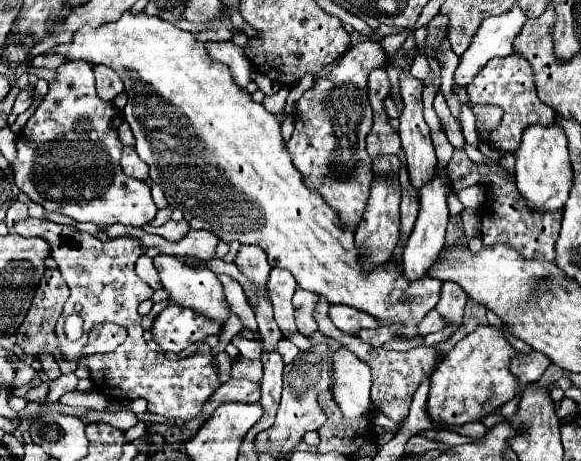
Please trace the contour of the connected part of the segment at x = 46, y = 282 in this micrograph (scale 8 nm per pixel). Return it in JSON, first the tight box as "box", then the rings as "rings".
{"box":[19,270,69,356],"rings":[[[45,270],[39,286],[37,286],[37,292],[35,292],[35,298],[31,302],[31,308],[23,320],[23,324],[19,326],[19,332],[23,334],[23,338],[19,338],[19,346],[27,352],[27,354],[39,354],[43,350],[47,352],[53,352],[57,356],[57,350],[59,350],[59,342],[57,342],[57,336],[55,336],[55,324],[63,312],[63,304],[67,302],[69,298],[69,286],[65,284],[63,276],[59,270]]]}

